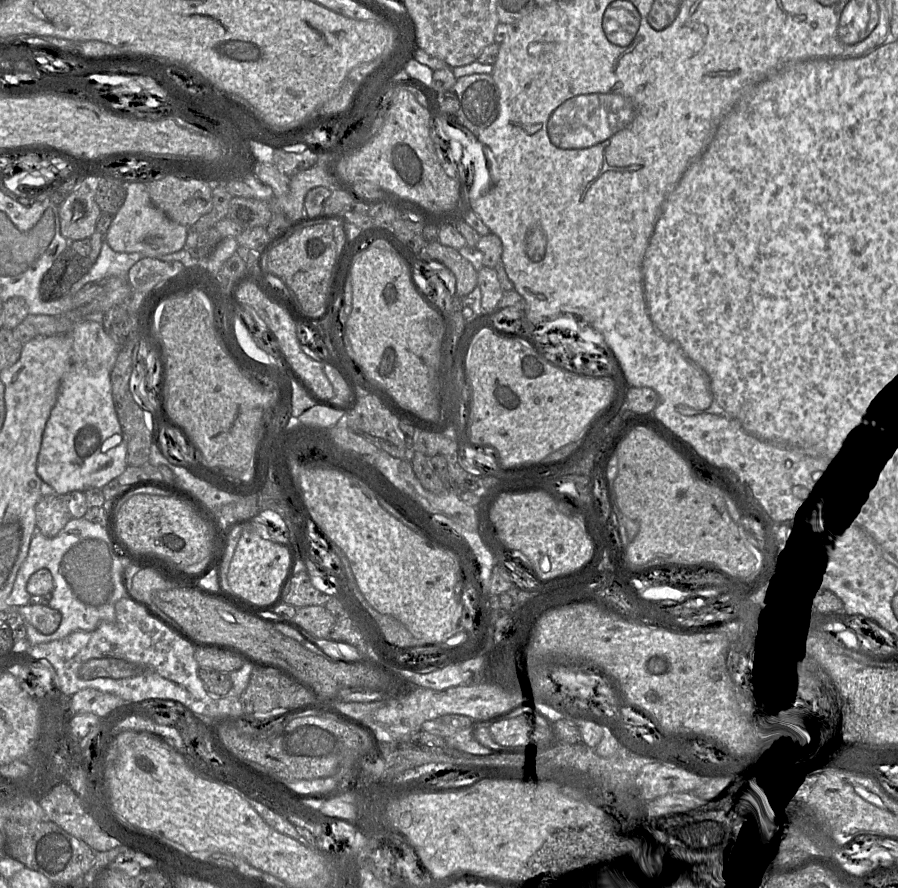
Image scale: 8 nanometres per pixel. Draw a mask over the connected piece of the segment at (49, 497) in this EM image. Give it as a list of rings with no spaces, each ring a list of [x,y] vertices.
[[[42,481],[42,497],[35,506],[37,530],[48,538],[55,537],[72,518],[65,501],[65,495],[57,495],[55,490]]]

